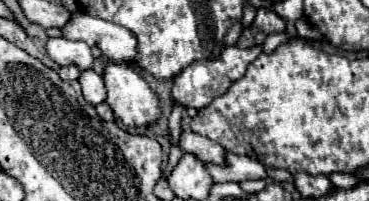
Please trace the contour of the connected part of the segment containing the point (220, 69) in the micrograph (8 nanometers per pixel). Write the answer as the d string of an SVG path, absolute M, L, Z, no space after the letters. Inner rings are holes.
M229 46L229 48L223 50L223 54L217 60L197 60L197 62L193 62L181 74L177 74L175 80L173 80L171 94L173 94L175 102L179 102L185 108L195 108L195 110L207 108L215 98L223 96L231 88L233 82L243 78L247 66L259 54L261 54L261 46L255 46L255 48L249 48L249 50L241 50L237 46ZM207 76L209 76L209 80L207 80Z

